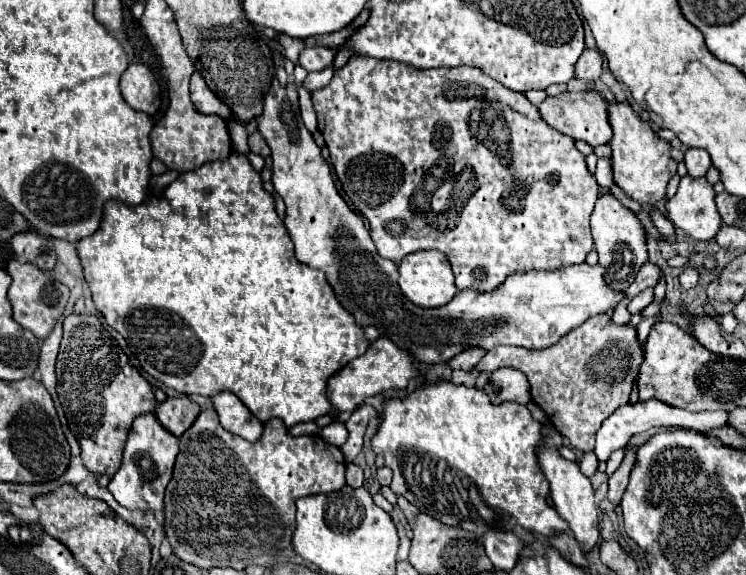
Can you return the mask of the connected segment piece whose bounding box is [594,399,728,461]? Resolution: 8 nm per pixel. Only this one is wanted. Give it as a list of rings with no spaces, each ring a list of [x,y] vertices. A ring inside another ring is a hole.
[[[648,399],[648,401],[638,401],[638,403],[626,403],[624,407],[616,409],[616,413],[612,413],[612,417],[608,417],[603,422],[600,431],[596,433],[596,457],[598,461],[606,461],[610,457],[610,453],[624,449],[626,443],[630,441],[632,435],[648,431],[652,427],[668,427],[668,425],[680,425],[680,427],[688,427],[688,429],[696,429],[696,431],[708,431],[714,427],[722,427],[728,421],[728,413],[726,411],[704,411],[704,413],[690,413],[686,409],[678,409],[678,407],[670,407],[664,401],[658,399]]]

